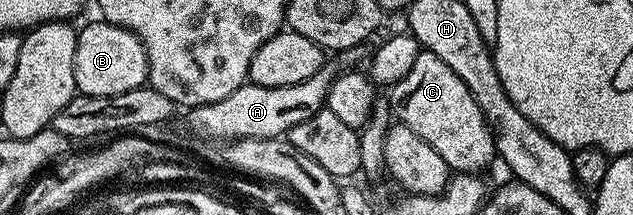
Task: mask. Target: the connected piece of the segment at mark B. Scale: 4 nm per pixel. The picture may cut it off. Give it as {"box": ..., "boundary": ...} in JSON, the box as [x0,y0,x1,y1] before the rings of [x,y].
{"box":[74,20,148,98],"boundary":[[[97,20],[93,26],[79,31],[74,56],[74,76],[76,89],[91,98],[98,96],[118,96],[148,82],[148,57],[139,38],[123,26],[113,26],[111,22]]]}

